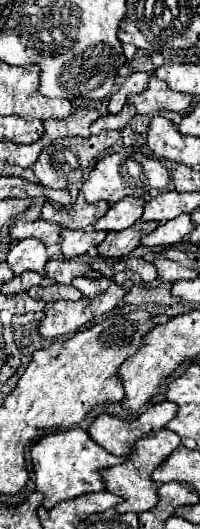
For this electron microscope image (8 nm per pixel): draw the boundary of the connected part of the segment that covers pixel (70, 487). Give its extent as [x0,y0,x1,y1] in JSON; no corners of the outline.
[32,428,124,508]

